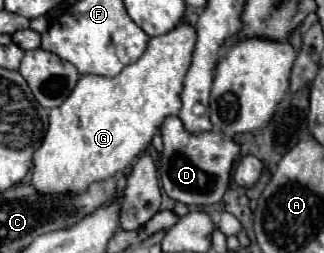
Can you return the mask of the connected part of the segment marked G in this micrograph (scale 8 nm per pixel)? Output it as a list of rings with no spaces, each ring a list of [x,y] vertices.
[[[182,21],[172,31],[150,37],[142,57],[136,63],[126,65],[116,77],[82,75],[70,97],[60,107],[50,109],[50,127],[40,149],[34,153],[32,185],[40,193],[78,193],[78,189],[86,189],[90,181],[102,181],[106,177],[114,177],[114,173],[122,173],[132,159],[152,143],[158,125],[166,117],[180,113],[180,91],[192,61],[194,43],[196,29],[188,21]]]

